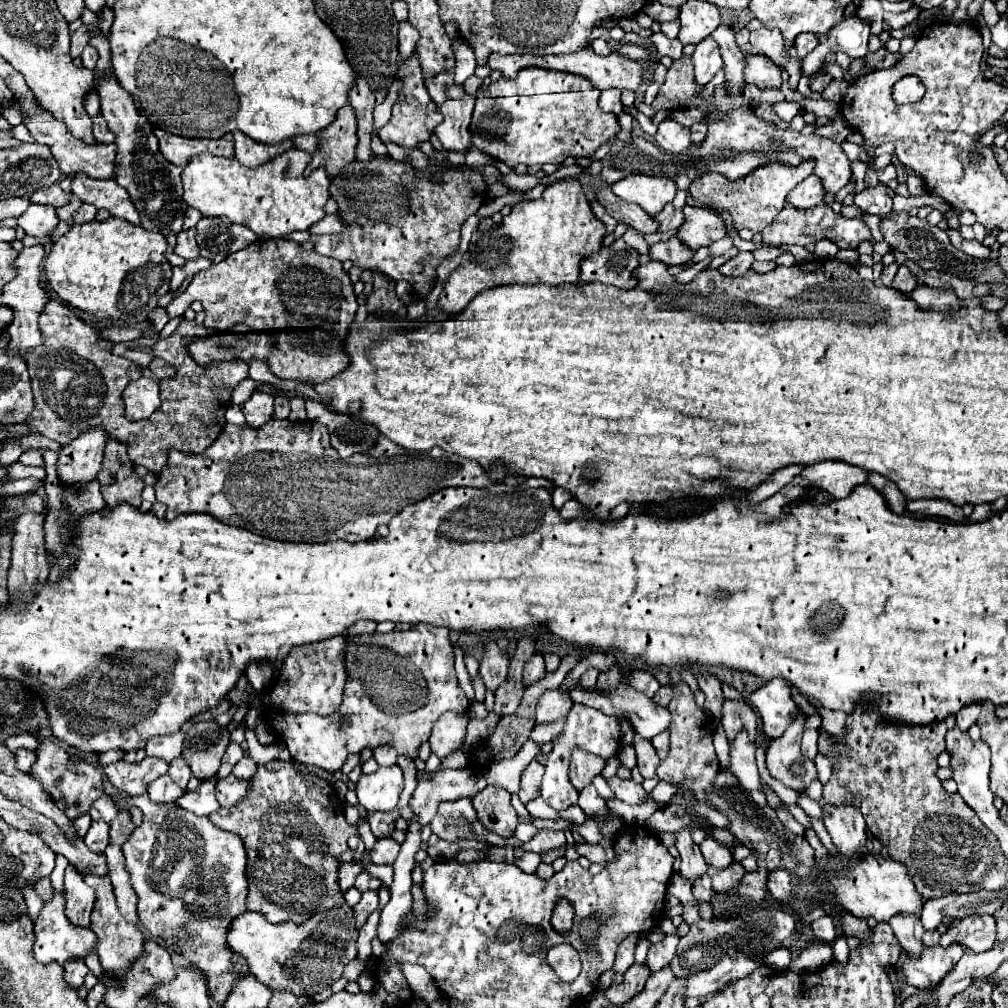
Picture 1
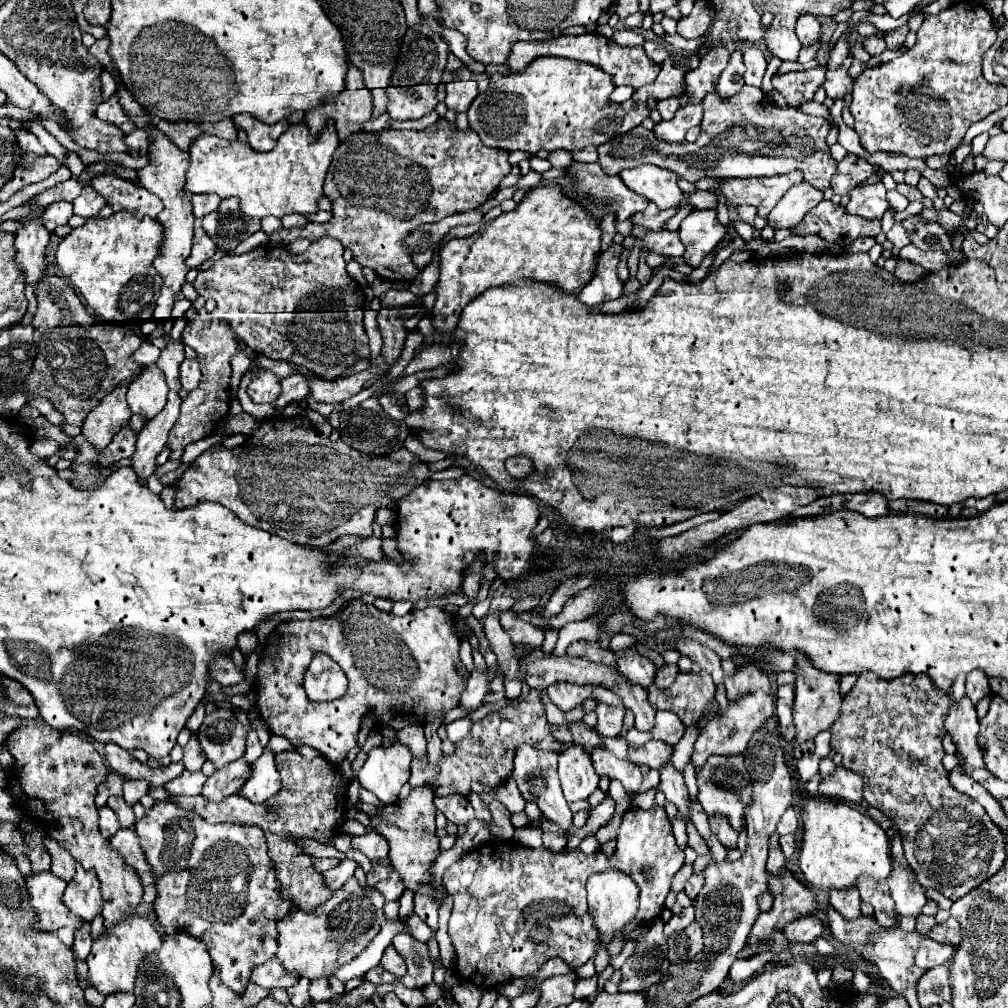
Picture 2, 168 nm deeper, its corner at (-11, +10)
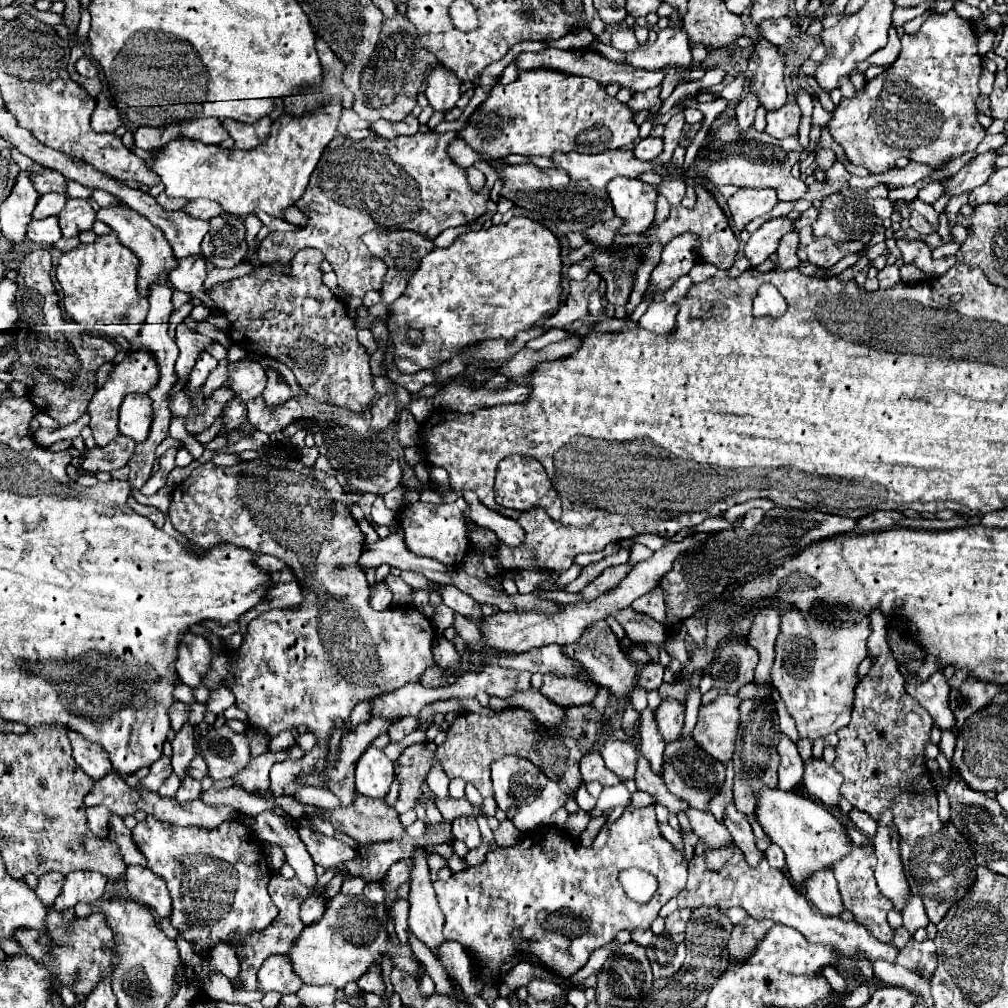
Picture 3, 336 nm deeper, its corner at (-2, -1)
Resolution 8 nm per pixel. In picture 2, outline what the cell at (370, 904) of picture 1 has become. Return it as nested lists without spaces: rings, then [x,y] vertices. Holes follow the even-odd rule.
[[[391,870],[391,872],[389,872],[389,878],[377,884],[377,890],[385,896],[385,900],[397,900],[397,898],[403,896],[405,884],[403,884],[401,876],[397,876],[397,872]]]

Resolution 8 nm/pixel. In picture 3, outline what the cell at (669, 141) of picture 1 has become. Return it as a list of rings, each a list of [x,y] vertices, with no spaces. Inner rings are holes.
[[[650,135],[650,137],[642,139],[642,141],[634,147],[634,155],[636,155],[638,159],[652,161],[652,159],[656,159],[656,157],[662,153],[662,149],[664,149],[664,139]]]

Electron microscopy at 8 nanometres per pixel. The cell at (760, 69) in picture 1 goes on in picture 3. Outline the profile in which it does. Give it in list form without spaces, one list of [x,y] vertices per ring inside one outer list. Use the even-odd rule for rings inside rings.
[[[788,101],[784,107],[780,107],[776,111],[768,111],[766,121],[768,121],[766,133],[776,139],[796,135],[798,125],[800,125],[800,107],[796,101]]]

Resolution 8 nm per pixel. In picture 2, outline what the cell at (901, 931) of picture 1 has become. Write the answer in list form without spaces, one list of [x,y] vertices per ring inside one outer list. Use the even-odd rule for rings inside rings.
[[[893,862],[893,876],[889,876],[891,898],[897,904],[899,916],[919,916],[925,906],[925,888],[915,880],[913,870],[907,864]]]

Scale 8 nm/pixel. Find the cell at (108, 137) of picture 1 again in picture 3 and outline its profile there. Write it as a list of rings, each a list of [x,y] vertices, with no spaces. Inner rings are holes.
[[[108,101],[98,103],[98,107],[92,113],[92,129],[98,133],[114,133],[116,127],[120,125],[122,125],[120,111],[112,103]]]

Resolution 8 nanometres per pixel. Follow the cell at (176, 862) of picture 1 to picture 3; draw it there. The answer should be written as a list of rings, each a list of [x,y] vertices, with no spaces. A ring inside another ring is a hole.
[[[148,815],[132,829],[132,839],[146,857],[146,867],[166,881],[172,897],[170,921],[182,929],[182,939],[194,943],[194,953],[210,955],[214,947],[230,945],[232,937],[246,939],[276,919],[278,907],[268,893],[272,871],[248,825],[222,823],[216,831],[174,829]]]

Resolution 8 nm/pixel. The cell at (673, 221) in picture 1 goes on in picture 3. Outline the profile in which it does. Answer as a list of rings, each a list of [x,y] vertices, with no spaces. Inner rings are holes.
[[[610,219],[610,221],[604,221],[600,225],[594,225],[590,227],[590,231],[586,231],[588,239],[598,243],[598,245],[612,245],[614,239],[618,237],[618,229],[624,225],[624,219]]]

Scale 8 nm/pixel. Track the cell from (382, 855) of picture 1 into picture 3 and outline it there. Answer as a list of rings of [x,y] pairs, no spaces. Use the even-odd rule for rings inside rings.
[[[306,833],[306,837],[302,835],[312,859],[322,865],[322,867],[334,867],[334,865],[342,865],[346,861],[354,861],[360,857],[358,849],[352,849],[348,845],[344,845],[342,841],[336,841],[334,837],[330,839],[320,839],[320,841],[314,841],[312,835]]]

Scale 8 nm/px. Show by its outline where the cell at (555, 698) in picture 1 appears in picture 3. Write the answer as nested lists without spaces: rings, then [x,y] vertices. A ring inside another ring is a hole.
[[[544,675],[540,693],[564,709],[592,703],[592,687],[576,679],[558,679],[554,675]]]

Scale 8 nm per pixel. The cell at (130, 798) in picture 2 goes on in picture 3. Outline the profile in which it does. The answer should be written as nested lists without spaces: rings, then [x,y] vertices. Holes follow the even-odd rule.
[[[162,755],[152,767],[146,779],[140,781],[140,787],[136,789],[148,789],[148,791],[158,791],[158,787],[166,781],[166,777],[173,772],[172,765],[170,765],[170,757]]]

